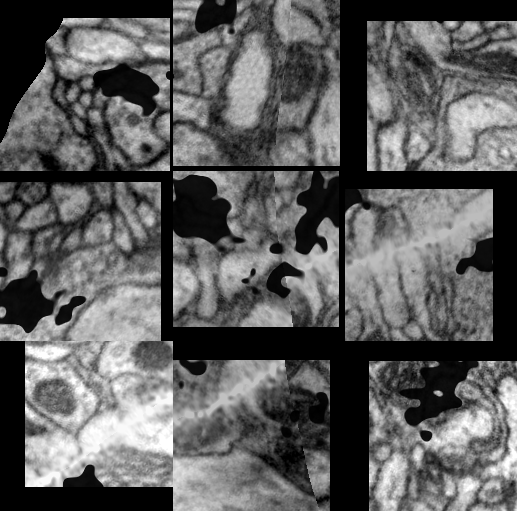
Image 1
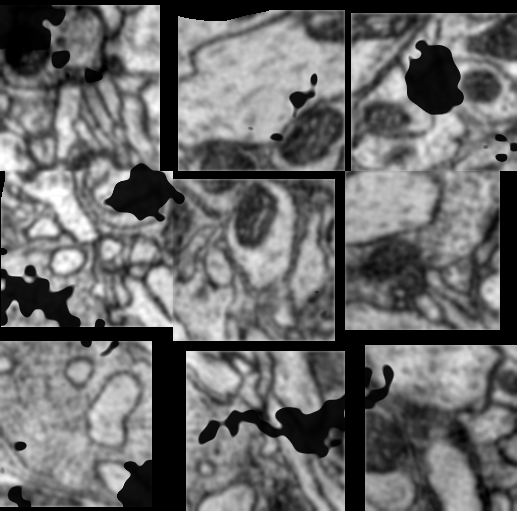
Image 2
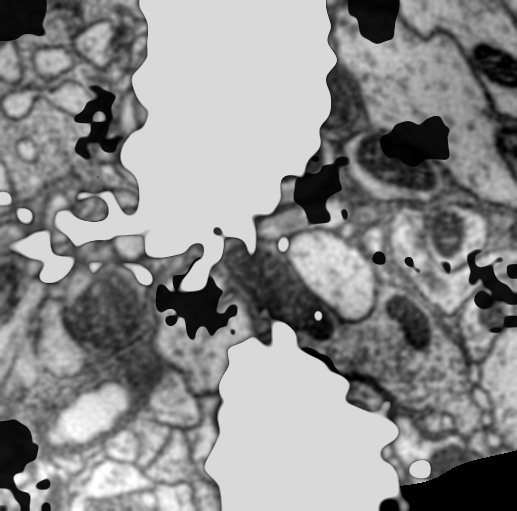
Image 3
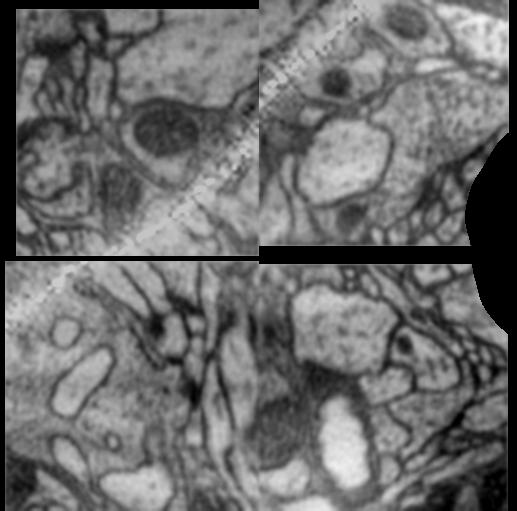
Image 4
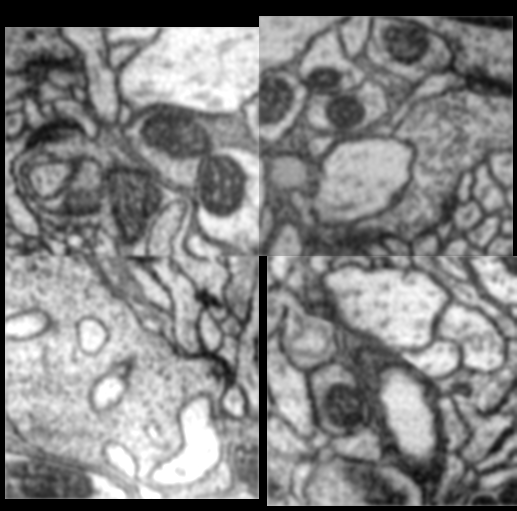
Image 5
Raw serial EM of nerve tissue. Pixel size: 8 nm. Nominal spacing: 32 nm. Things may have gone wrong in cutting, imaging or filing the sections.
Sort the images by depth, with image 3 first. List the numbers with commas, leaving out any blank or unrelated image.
3, 2, 4, 1, 5

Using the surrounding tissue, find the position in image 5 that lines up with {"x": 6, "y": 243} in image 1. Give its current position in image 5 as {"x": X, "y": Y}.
{"x": 502, "y": 199}

